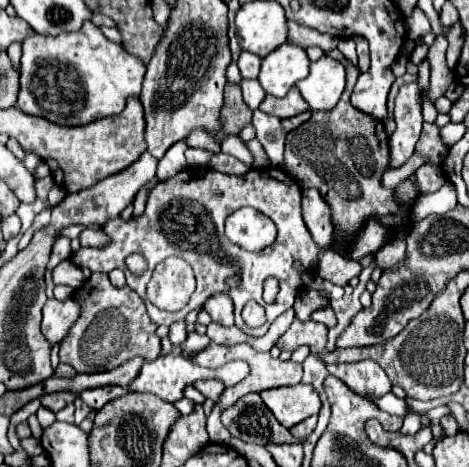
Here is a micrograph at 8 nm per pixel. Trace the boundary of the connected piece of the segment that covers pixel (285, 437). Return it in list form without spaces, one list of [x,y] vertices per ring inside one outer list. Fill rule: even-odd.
[[[246,394],[246,398],[240,398],[234,406],[226,408],[222,412],[222,424],[228,428],[228,432],[234,438],[240,438],[244,442],[254,444],[304,444],[304,438],[294,438],[290,430],[286,430],[274,414],[266,408],[266,404],[260,400],[260,394]]]

